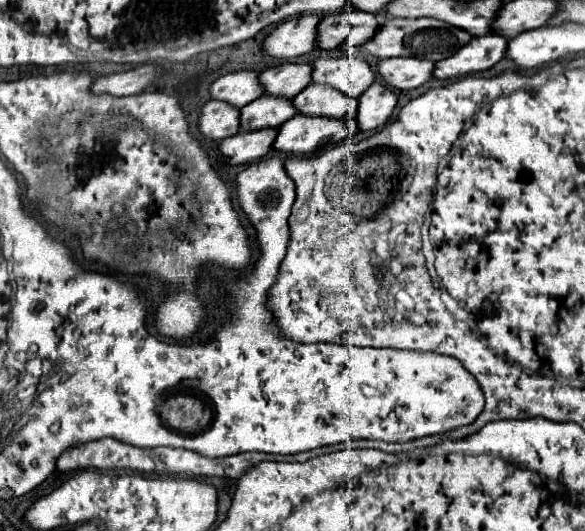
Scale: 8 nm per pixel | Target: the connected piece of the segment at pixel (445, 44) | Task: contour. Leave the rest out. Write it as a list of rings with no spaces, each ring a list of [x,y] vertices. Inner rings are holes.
[[[386,17],[382,25],[378,27],[376,35],[358,47],[360,53],[372,55],[376,59],[390,59],[390,57],[416,57],[426,61],[440,61],[444,57],[450,57],[458,51],[458,47],[466,45],[472,39],[470,33],[464,33],[464,29],[456,29],[452,25],[444,25],[444,21],[436,19],[394,19]]]

